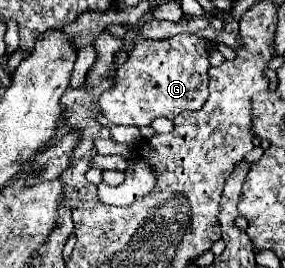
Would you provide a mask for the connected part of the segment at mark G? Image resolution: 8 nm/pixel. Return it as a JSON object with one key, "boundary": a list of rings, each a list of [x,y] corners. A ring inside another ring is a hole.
{"boundary":[[[178,34],[168,40],[138,40],[134,50],[130,52],[128,60],[116,72],[116,84],[112,90],[102,94],[100,110],[104,112],[106,120],[112,124],[122,126],[150,126],[154,118],[168,118],[174,120],[184,110],[200,110],[208,98],[208,48],[212,46],[210,40],[198,38],[194,34]]]}

